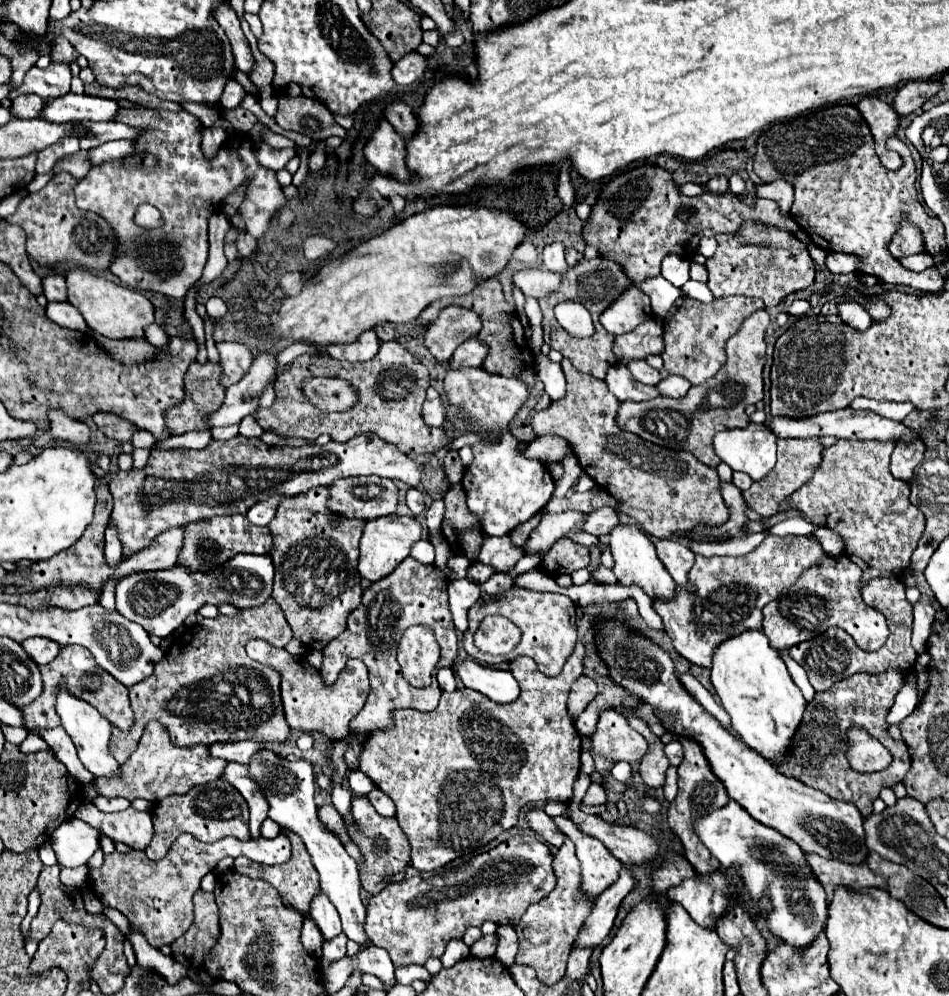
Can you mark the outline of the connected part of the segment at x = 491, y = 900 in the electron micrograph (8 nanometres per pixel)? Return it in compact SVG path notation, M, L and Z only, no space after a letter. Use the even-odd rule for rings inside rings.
M514 835L500 843L498 847L472 857L462 867L436 873L428 879L410 877L402 883L390 883L378 895L370 899L366 915L366 933L376 947L384 947L394 963L394 967L406 967L410 963L424 965L428 957L442 957L444 947L452 939L462 939L464 931L474 925L480 927L484 921L494 921L498 925L516 927L526 907L542 901L556 885L552 871L552 855L548 847L530 835Z

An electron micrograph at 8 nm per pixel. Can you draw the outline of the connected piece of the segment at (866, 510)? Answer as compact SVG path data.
M838 439L832 447L824 449L822 465L814 471L814 477L778 507L778 513L796 509L812 525L830 527L840 535L844 541L842 555L862 569L860 589L876 577L902 577L924 533L926 519L910 503L908 483L892 477L888 469L892 449L894 441Z

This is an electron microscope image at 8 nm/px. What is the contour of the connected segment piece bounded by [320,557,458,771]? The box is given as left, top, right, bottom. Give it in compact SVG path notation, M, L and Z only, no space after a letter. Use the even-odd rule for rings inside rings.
M406 557L390 577L376 581L364 591L362 603L350 613L348 617L348 627L344 629L342 635L338 635L334 641L330 641L324 647L324 663L320 667L322 671L322 681L324 685L332 685L332 681L338 677L342 671L344 663L352 657L360 659L368 667L368 677L370 677L370 695L360 711L360 719L350 721L350 737L348 745L350 749L346 751L344 759L350 771L358 769L360 763L360 753L362 753L362 743L368 741L368 737L374 731L386 731L392 727L392 713L396 709L418 709L418 711L432 711L438 705L440 699L440 687L436 677L432 677L432 683L424 689L410 687L406 679L400 673L400 665L396 661L396 649L402 633L412 627L412 625L428 625L434 627L436 641L442 649L438 669L442 667L452 667L456 661L458 653L458 639L456 639L456 627L452 621L452 613L448 609L448 579L444 573L434 567L434 565L422 565L414 561L412 557Z

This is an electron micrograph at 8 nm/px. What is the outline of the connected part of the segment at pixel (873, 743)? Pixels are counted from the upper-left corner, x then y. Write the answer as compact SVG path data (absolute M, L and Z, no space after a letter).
M852 727L848 731L848 751L846 751L848 763L854 771L870 773L870 771L882 771L890 765L892 755L890 751L876 741L866 729Z

